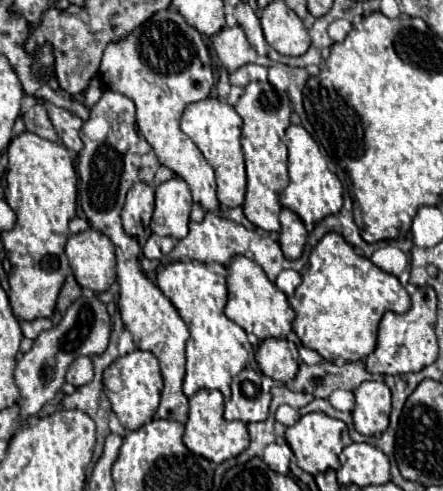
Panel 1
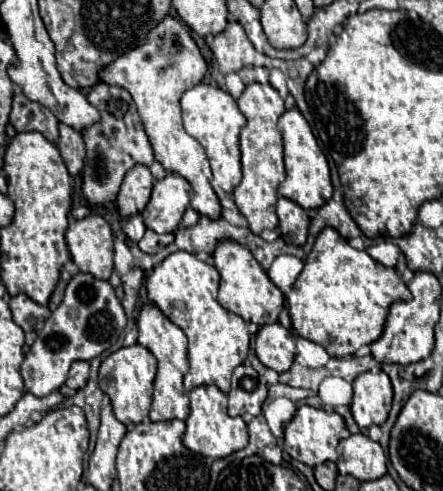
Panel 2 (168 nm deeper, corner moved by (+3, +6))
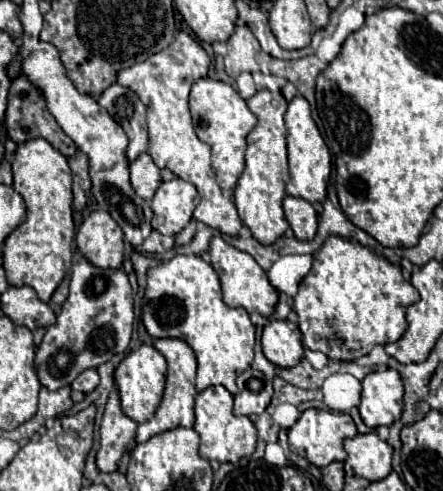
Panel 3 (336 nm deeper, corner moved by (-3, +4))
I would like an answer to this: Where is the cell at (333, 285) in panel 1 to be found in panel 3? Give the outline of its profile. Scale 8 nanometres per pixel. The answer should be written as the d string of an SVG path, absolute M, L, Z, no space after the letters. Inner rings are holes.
M329 236L323 246L313 254L313 266L303 278L297 296L293 298L293 310L299 316L299 328L303 332L303 342L309 350L323 352L329 360L353 362L369 354L377 344L397 342L407 330L405 312L419 300L419 292L401 274L401 268L391 264L387 258L371 252L367 246L353 244L341 236Z

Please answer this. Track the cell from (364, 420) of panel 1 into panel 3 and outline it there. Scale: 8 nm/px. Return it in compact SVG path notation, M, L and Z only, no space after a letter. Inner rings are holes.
M385 368L385 370L375 370L363 378L363 392L361 392L361 404L359 404L359 414L363 422L369 428L377 428L381 424L391 426L401 418L403 410L403 382L397 370Z

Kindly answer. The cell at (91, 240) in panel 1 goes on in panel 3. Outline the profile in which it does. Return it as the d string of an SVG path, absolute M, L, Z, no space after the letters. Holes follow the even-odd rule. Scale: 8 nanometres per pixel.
M89 212L77 230L77 246L99 268L119 268L123 260L123 230L109 212Z

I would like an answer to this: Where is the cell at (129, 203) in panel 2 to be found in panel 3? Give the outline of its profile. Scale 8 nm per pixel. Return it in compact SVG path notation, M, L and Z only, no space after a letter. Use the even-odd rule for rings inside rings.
M143 152L135 162L131 162L131 184L133 190L143 198L151 200L161 184L161 170L155 166L153 158Z

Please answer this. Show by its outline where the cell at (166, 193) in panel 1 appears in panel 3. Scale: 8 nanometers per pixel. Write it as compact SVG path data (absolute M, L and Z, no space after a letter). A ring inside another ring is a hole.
M181 178L161 182L151 200L151 208L155 212L151 224L157 232L175 236L191 222L195 206L197 188L191 182L185 182Z

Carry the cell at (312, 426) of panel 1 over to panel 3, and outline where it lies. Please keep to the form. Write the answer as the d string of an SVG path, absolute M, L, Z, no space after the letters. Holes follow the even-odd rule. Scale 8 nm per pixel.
M309 408L305 410L299 420L289 428L289 446L293 452L315 464L317 468L323 468L335 460L343 462L347 458L347 452L343 450L343 440L353 438L357 434L355 422L349 414L333 414L329 410L317 410Z

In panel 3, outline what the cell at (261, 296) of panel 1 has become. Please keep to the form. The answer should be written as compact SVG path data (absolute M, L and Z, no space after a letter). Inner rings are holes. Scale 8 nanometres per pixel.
M213 236L211 238L211 244L209 244L209 256L211 256L213 270L219 274L221 290L223 290L223 302L227 306L231 306L231 308L241 306L249 314L251 312L259 312L265 318L275 310L277 300L279 300L279 294L271 286L265 270L259 268L259 264L251 256L247 256L247 252L241 252L237 248L233 248L221 236Z

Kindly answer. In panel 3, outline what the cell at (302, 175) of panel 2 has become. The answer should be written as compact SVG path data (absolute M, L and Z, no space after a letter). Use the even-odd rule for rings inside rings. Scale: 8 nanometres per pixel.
M295 96L289 102L289 108L285 112L285 126L287 126L287 154L289 154L289 174L291 174L291 180L287 182L287 194L295 198L305 198L309 202L323 202L323 198L327 196L331 154L319 134L315 120L311 118L309 102L303 96Z

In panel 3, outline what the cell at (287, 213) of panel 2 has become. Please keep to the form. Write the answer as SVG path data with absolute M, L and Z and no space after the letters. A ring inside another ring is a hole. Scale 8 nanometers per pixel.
M285 196L283 200L283 210L289 226L295 232L295 238L299 240L313 240L317 232L317 212L311 206L311 202L303 198L293 198Z

